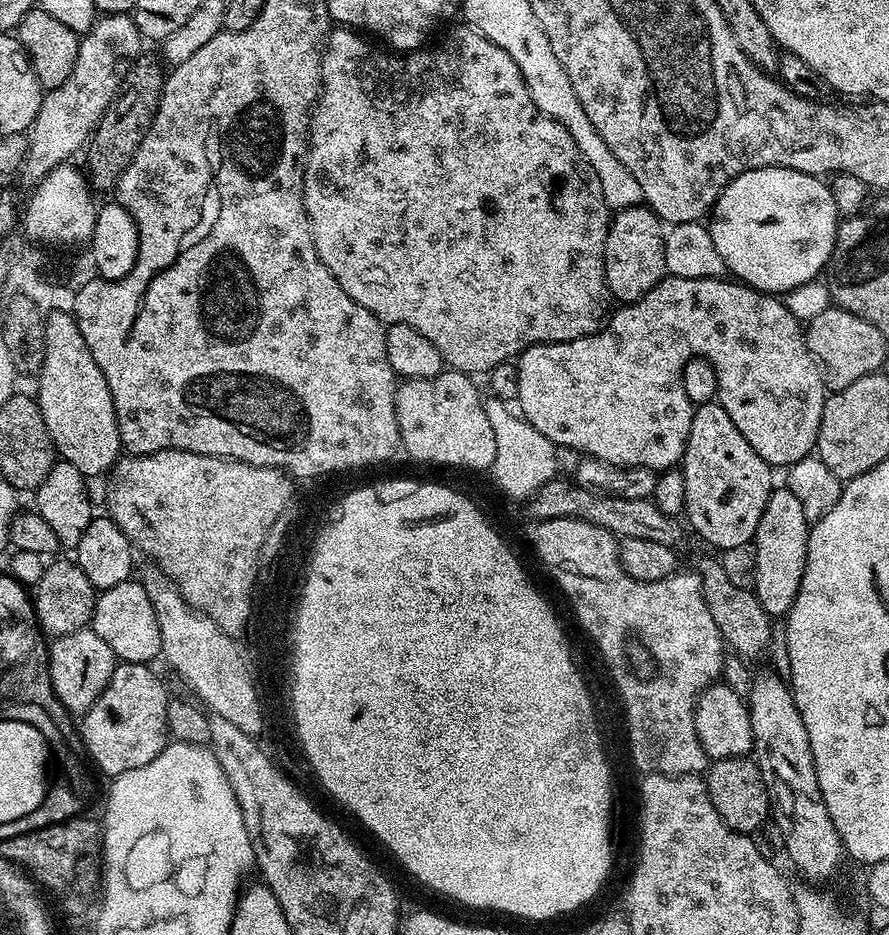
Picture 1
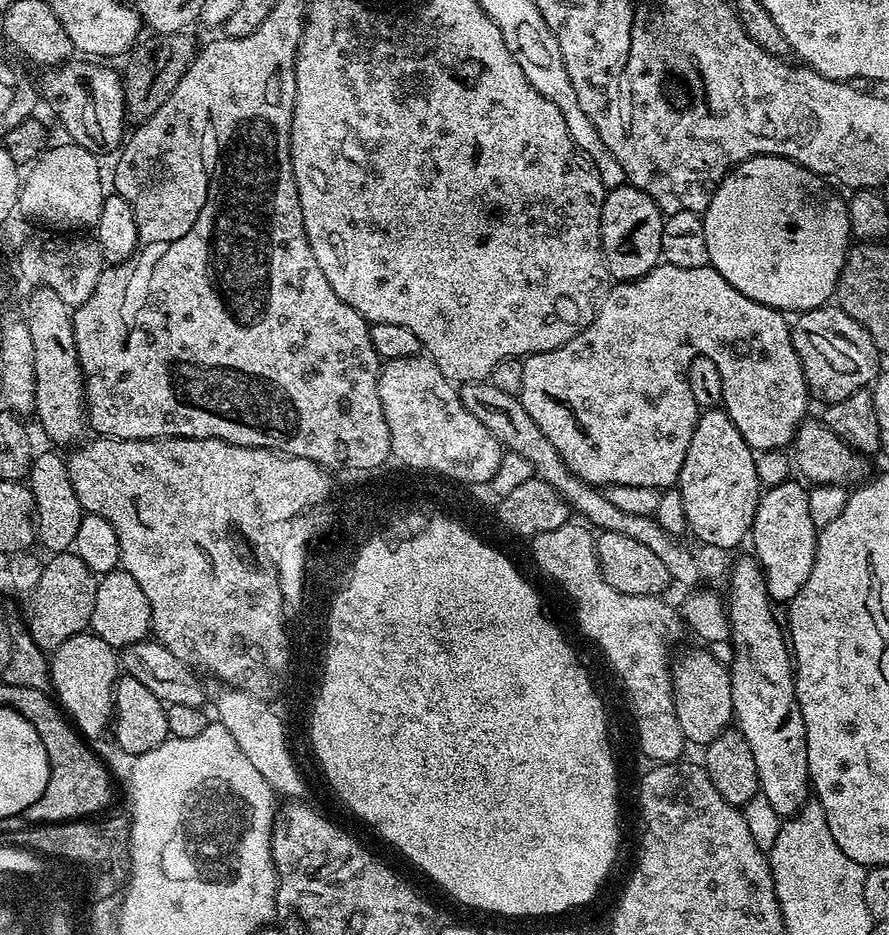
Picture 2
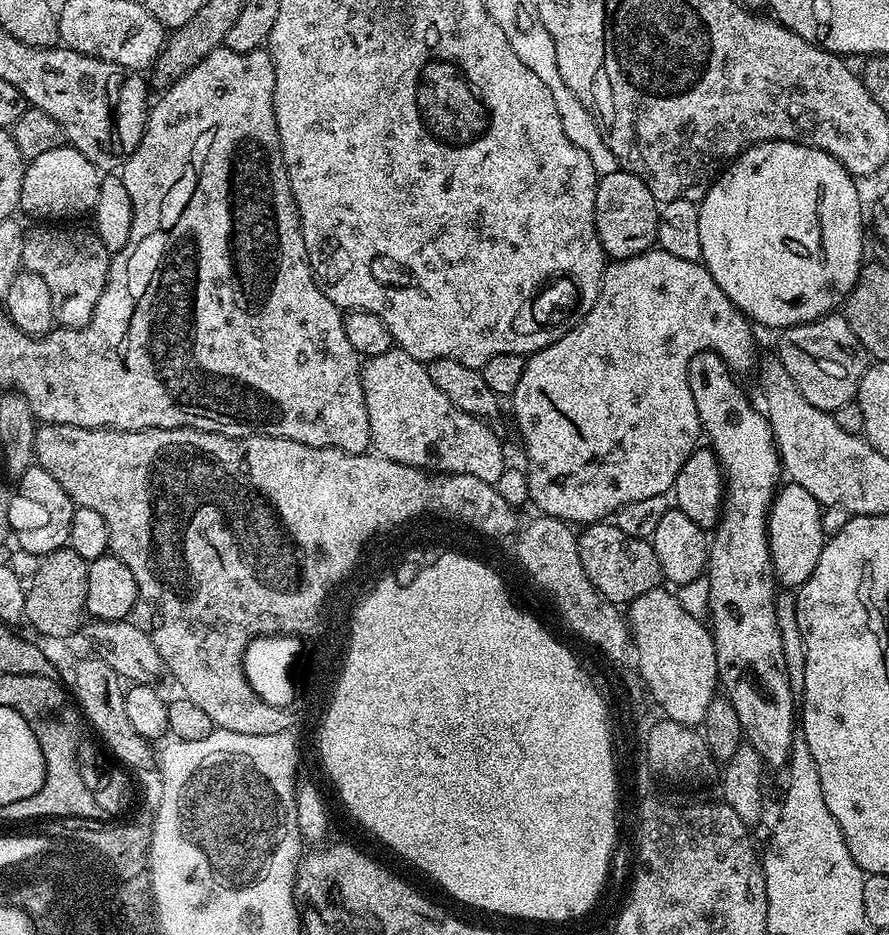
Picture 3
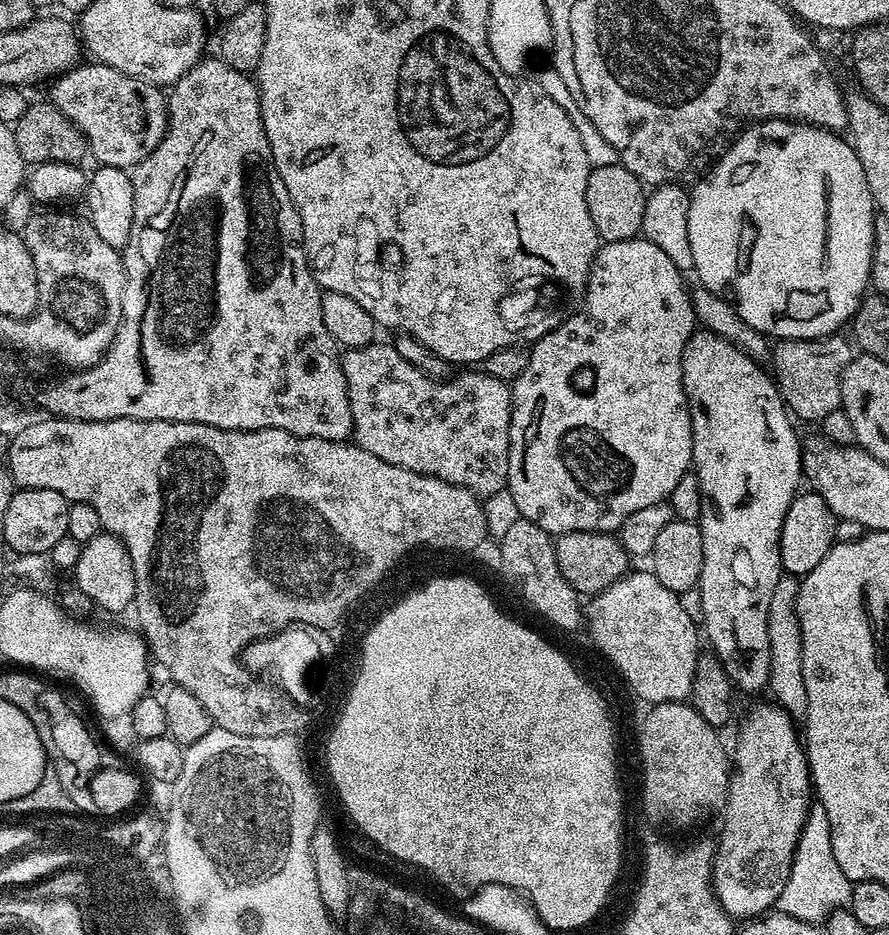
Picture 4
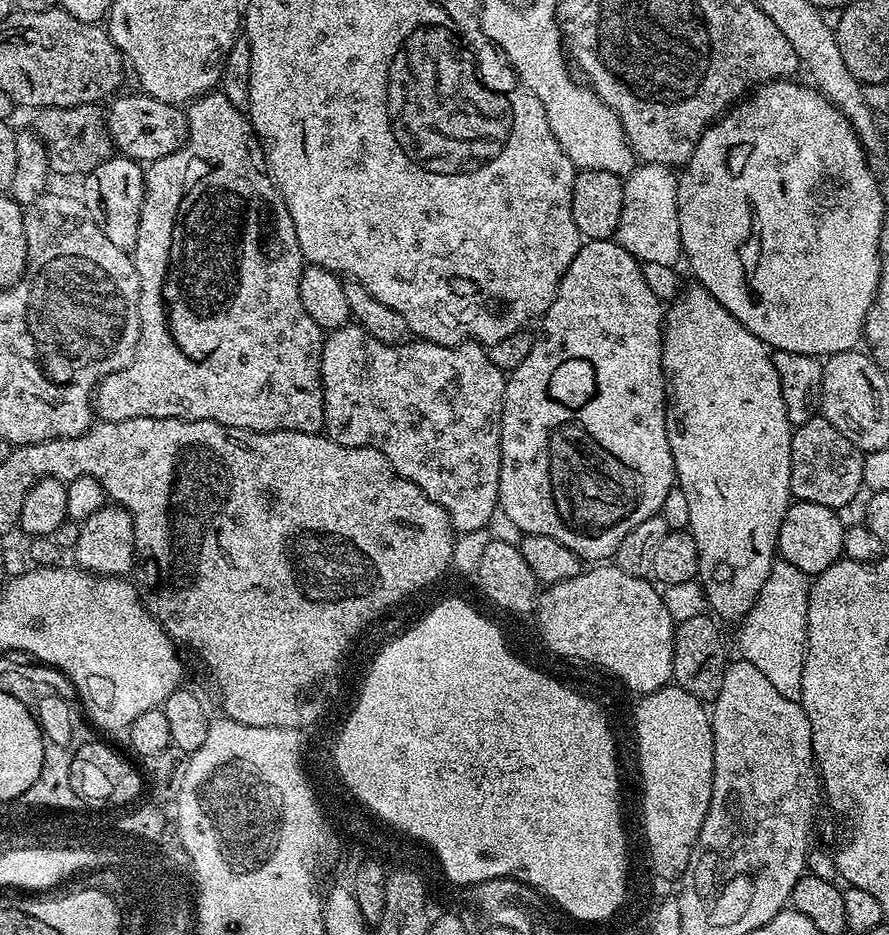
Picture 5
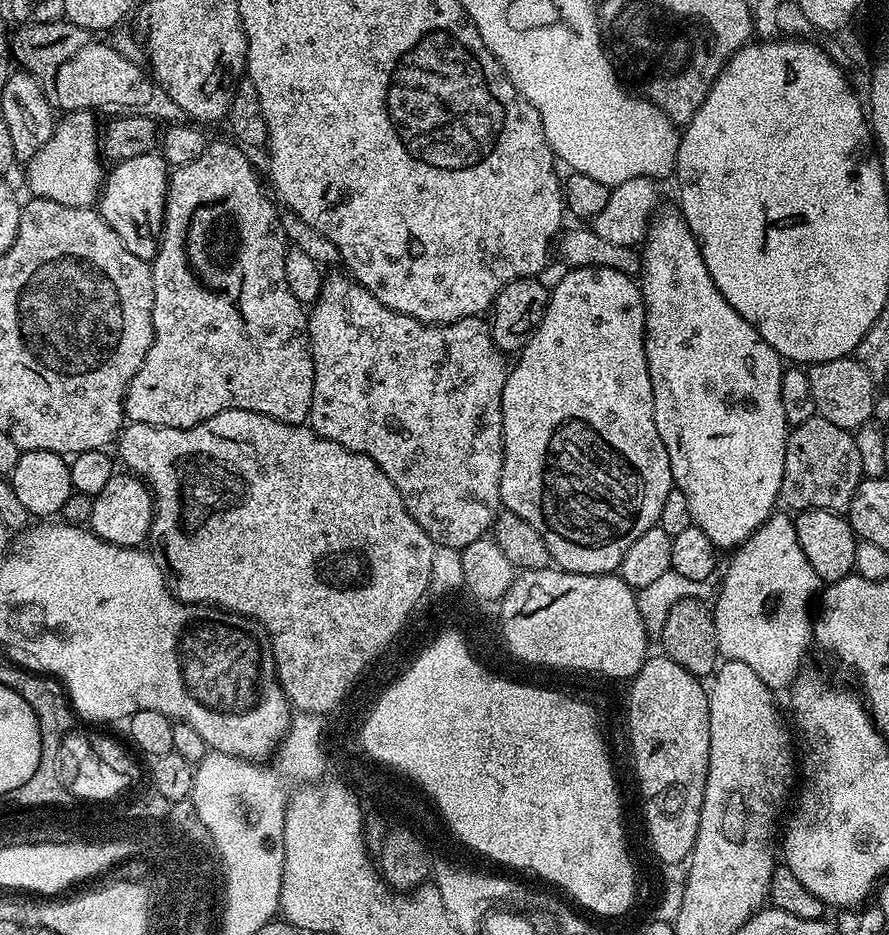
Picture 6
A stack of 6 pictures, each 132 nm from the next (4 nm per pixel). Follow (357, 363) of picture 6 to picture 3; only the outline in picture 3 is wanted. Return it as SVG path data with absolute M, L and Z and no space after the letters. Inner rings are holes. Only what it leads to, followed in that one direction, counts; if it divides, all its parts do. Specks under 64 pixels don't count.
M393 346L388 351L377 356L367 357L360 370L362 394L366 402L366 414L370 418L371 447L379 455L399 464L410 464L413 468L422 468L437 474L470 474L474 478L482 478L487 484L495 485L506 467L504 448L496 437L491 423L485 422L479 416L466 414L434 382L430 382L427 367L421 361L406 354L399 346Z

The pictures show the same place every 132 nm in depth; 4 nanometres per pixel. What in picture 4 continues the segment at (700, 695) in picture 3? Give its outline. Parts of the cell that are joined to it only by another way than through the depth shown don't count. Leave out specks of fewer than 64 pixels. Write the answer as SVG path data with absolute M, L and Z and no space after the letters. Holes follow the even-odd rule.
M632 570L591 597L590 603L594 638L601 640L600 645L610 650L616 664L625 668L625 675L640 688L648 703L664 698L669 704L679 704L691 697L694 670L702 655L702 636L698 624L683 610L677 593L666 590L651 571Z

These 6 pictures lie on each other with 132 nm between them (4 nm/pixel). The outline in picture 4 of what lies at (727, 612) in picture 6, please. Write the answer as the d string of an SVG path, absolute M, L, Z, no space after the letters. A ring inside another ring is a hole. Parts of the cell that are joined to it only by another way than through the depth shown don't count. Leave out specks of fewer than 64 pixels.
M787 574L781 575L778 586L774 586L774 598L770 598L768 629L770 630L770 678L768 688L771 699L800 722L808 715L808 695L806 678L802 678L802 630L796 613L796 595L800 580Z

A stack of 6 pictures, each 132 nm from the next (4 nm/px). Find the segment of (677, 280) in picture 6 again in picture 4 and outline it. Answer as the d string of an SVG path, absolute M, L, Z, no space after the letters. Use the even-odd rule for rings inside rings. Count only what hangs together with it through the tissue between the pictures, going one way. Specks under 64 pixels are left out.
M697 330L686 342L682 354L682 382L684 393L688 399L688 413L692 419L692 467L702 494L702 506L700 507L700 533L702 534L702 574L698 585L701 594L702 632L712 643L711 651L720 659L720 665L726 670L733 689L744 692L760 692L768 688L770 678L770 630L768 629L768 615L770 614L770 598L774 598L774 586L778 586L782 575L780 566L780 535L782 534L782 522L786 518L786 510L790 510L792 500L798 494L802 484L802 440L796 437L792 429L793 417L790 415L783 396L776 381L767 371L763 372L761 365L750 359L738 346L723 340L718 334L707 330Z

